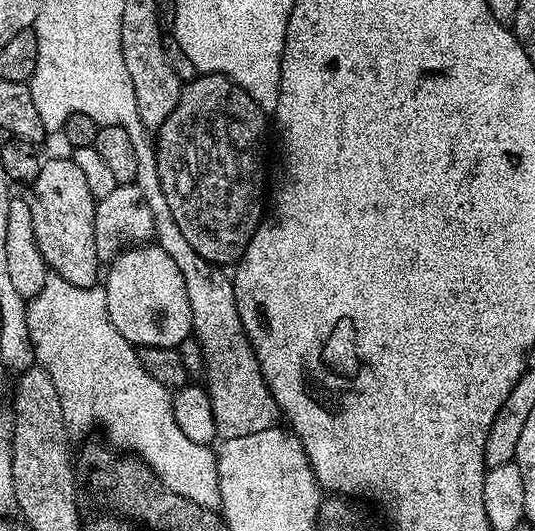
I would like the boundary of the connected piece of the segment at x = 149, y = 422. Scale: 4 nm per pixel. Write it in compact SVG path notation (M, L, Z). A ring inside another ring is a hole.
M50 274L40 294L29 297L24 311L28 343L34 347L35 361L52 378L52 386L60 394L67 429L77 434L89 428L103 428L105 439L115 449L141 456L168 490L205 508L217 509L222 499L215 449L192 442L176 426L171 389L160 386L144 370L138 348L112 326L105 287L74 286Z

